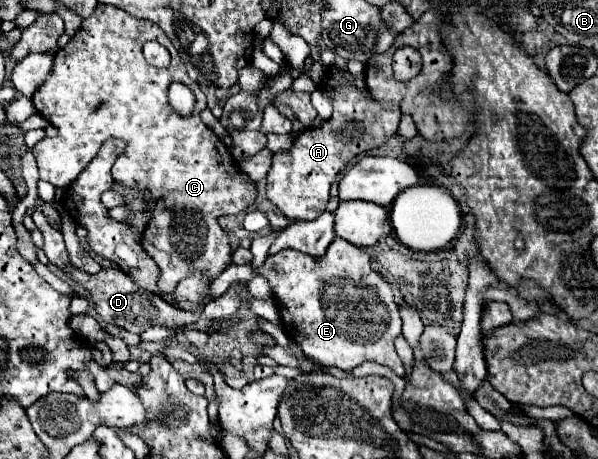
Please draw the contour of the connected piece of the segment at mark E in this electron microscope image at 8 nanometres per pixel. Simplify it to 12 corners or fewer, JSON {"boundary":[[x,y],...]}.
{"boundary":[[336,237],[266,275],[284,333],[322,363],[404,377],[402,321],[370,257]]}

